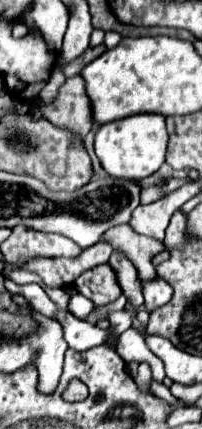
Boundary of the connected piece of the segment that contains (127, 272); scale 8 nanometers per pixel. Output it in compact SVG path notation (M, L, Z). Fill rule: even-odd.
M113 252L113 256L109 258L109 264L115 268L121 290L123 290L125 296L129 296L129 302L133 306L141 306L143 304L143 294L139 294L141 292L141 282L137 278L137 270L129 262L129 258L123 252Z

